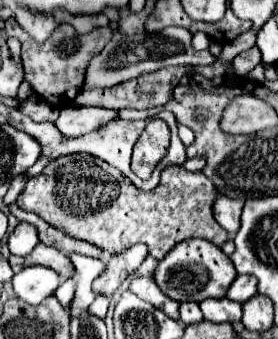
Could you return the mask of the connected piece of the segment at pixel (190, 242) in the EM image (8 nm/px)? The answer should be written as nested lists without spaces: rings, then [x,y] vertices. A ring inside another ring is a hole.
[[[186,239],[180,241],[168,255],[166,259],[162,259],[154,271],[154,281],[156,285],[162,289],[162,293],[166,293],[170,299],[182,303],[182,301],[194,301],[200,303],[208,297],[226,297],[232,301],[240,301],[246,303],[250,297],[254,297],[258,293],[256,285],[258,279],[252,275],[238,275],[230,257],[222,253],[220,247],[204,241],[204,239]]]

